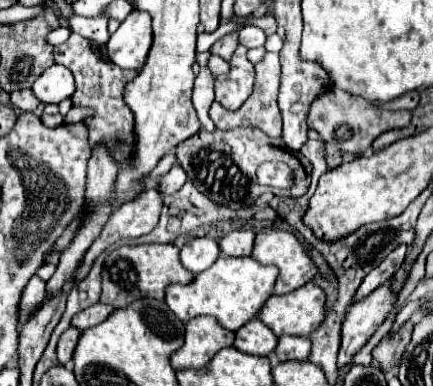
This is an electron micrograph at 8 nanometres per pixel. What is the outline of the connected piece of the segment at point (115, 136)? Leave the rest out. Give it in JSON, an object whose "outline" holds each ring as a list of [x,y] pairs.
{"outline":[[[70,34],[70,38],[54,48],[54,62],[62,64],[72,70],[76,78],[76,92],[72,96],[74,106],[90,106],[96,110],[96,116],[86,120],[90,132],[90,146],[104,142],[116,160],[116,164],[124,162],[132,154],[132,112],[124,104],[124,86],[138,74],[136,70],[124,70],[110,62],[104,56],[96,56],[96,52],[90,50],[90,44],[86,38],[78,34]]]}

